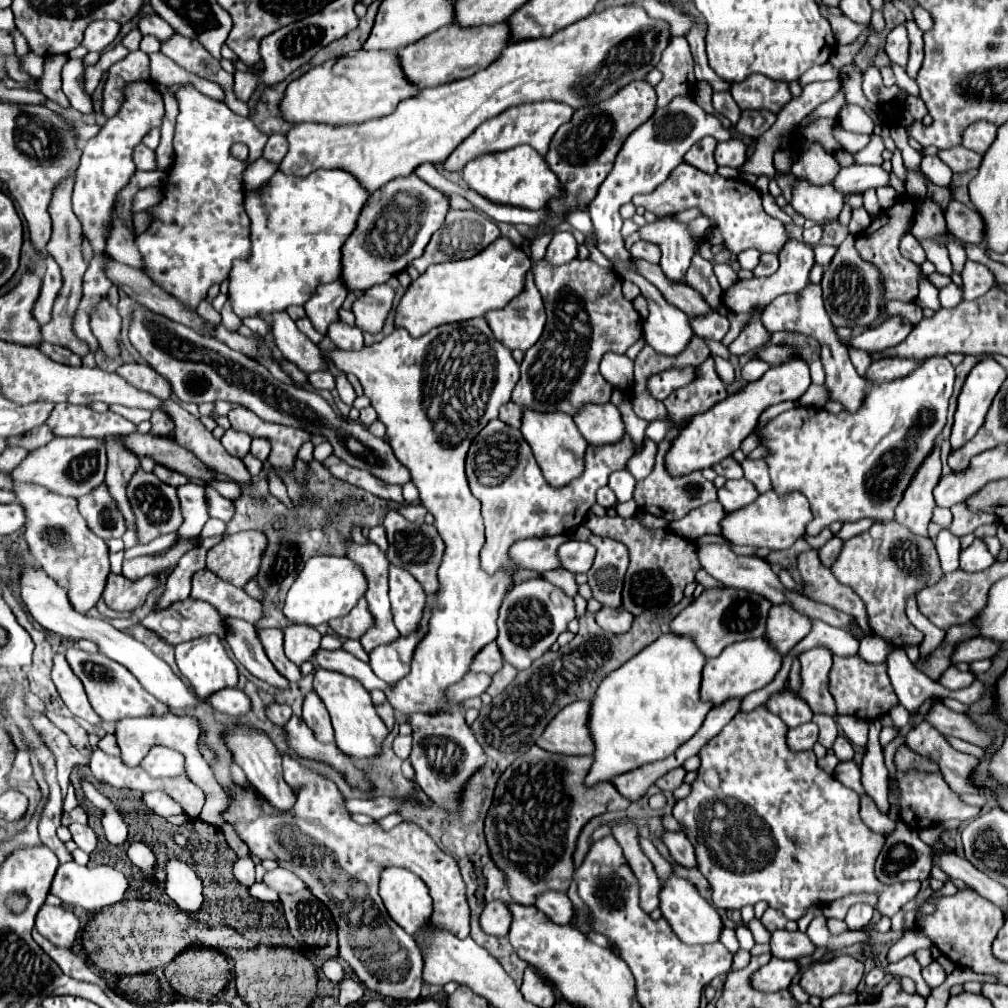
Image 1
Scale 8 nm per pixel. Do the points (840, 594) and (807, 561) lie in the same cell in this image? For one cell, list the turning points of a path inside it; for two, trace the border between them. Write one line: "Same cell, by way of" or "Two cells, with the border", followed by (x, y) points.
Same cell, by way of (827, 591)

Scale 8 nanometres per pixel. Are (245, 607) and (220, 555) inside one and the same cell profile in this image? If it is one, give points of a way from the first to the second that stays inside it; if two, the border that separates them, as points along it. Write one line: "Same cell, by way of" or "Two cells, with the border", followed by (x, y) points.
Two cells, with the border (205, 568), (211, 569), (216, 575), (218, 575), (218, 577), (221, 577), (224, 581), (232, 583), (232, 585), (241, 587)

